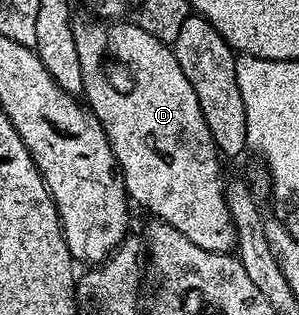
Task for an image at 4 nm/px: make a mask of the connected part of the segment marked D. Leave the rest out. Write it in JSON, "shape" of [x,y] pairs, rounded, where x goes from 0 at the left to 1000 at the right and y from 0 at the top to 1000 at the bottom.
{"shape":[[[254,54],[241,67],[258,190],[271,190],[274,308],[324,368],[371,479],[385,486],[428,632],[448,651],[455,641],[482,654],[522,695],[579,711],[592,737],[632,749],[645,775],[699,800],[756,806],[783,797],[786,727],[746,619],[753,562],[732,530],[739,492],[699,419],[699,394],[686,394],[659,292],[645,292],[645,267],[619,254],[619,229],[605,229],[592,203],[582,156],[562,137],[525,127],[525,114],[498,114],[498,102],[448,67],[355,70],[288,54]]]}

